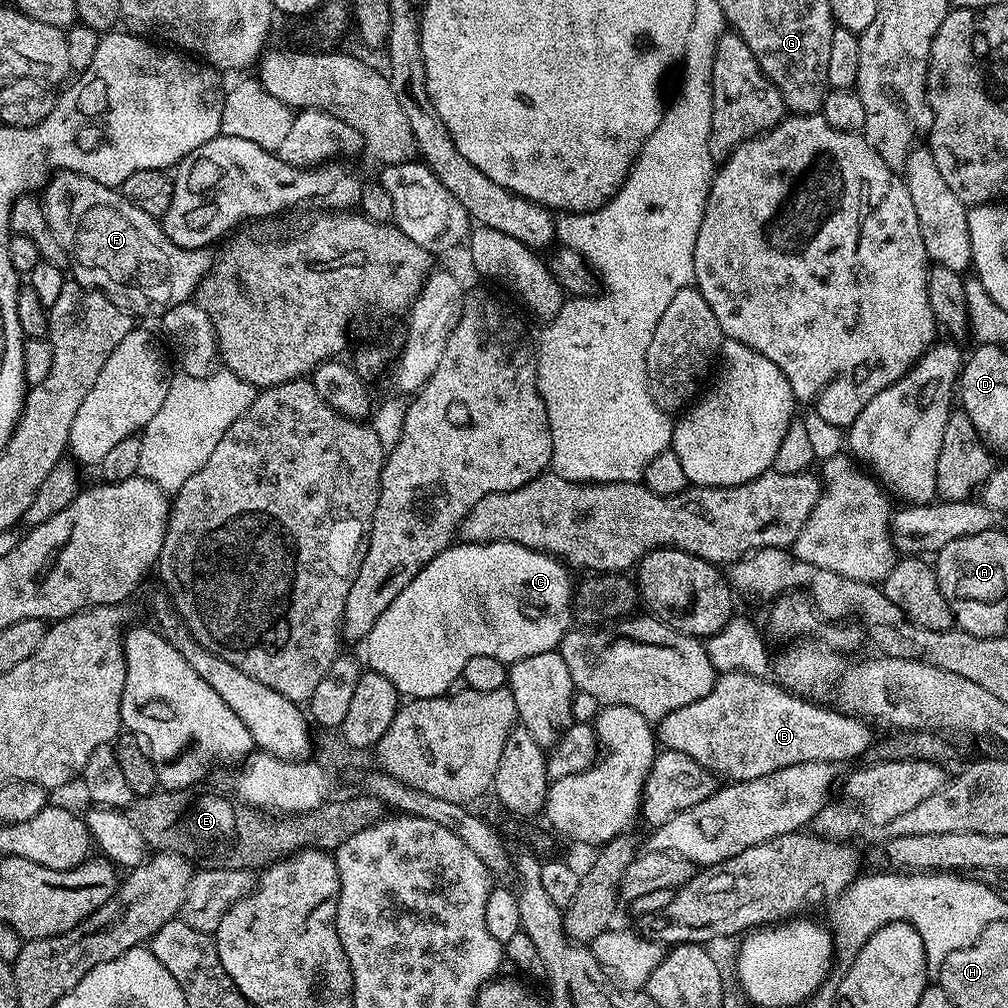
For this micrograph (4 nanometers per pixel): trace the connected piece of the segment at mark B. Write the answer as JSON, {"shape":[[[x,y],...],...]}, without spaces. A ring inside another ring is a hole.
{"shape":[[[722,672],[717,675],[716,685],[710,690],[710,694],[706,694],[706,698],[698,698],[698,702],[690,702],[690,706],[682,706],[682,710],[674,710],[670,714],[666,714],[666,718],[659,720],[658,740],[667,751],[681,752],[690,758],[694,758],[694,762],[701,764],[707,772],[711,772],[720,778],[725,776],[723,779],[728,782],[762,778],[766,774],[774,774],[774,770],[785,768],[786,766],[794,766],[802,762],[830,762],[831,764],[840,766],[843,765],[843,760],[858,759],[872,744],[872,732],[864,725],[867,723],[863,719],[853,718],[851,715],[845,714],[835,707],[832,707],[832,709],[823,708],[824,706],[820,702],[805,700],[803,696],[794,696],[791,692],[781,688],[779,683],[773,682],[771,679],[763,676],[747,676],[741,672]]]}

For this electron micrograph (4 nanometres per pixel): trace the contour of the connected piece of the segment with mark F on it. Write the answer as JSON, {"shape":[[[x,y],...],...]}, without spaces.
{"shape":[[[77,172],[55,173],[42,189],[42,203],[46,222],[50,222],[50,230],[54,230],[54,238],[58,238],[68,252],[71,275],[72,272],[76,275],[73,276],[75,283],[95,288],[103,296],[108,296],[114,306],[133,317],[161,318],[172,307],[191,301],[196,295],[196,287],[212,268],[214,252],[211,247],[178,246],[164,233],[164,225],[157,217],[146,214],[146,210],[138,210],[138,206],[126,199],[123,191],[94,182],[94,178],[86,178]]]}

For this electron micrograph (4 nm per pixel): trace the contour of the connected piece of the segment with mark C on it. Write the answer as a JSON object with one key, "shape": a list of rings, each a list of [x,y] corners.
{"shape":[[[499,540],[489,544],[453,543],[446,550],[439,552],[412,579],[410,586],[406,586],[406,590],[402,590],[402,594],[398,594],[398,598],[394,598],[394,602],[390,602],[390,606],[386,606],[386,610],[382,610],[382,614],[378,614],[378,622],[374,622],[370,634],[362,644],[365,654],[368,655],[367,667],[371,671],[382,674],[382,678],[389,680],[401,697],[425,700],[451,693],[454,688],[452,683],[463,677],[464,667],[466,662],[470,662],[470,658],[498,658],[498,662],[510,666],[522,658],[530,658],[530,654],[542,654],[559,649],[560,640],[570,631],[571,624],[568,623],[574,620],[574,584],[572,588],[571,574],[573,575],[569,565],[565,564],[563,560],[557,560],[556,557],[550,556],[546,552],[536,552],[532,548],[514,542]]]}

